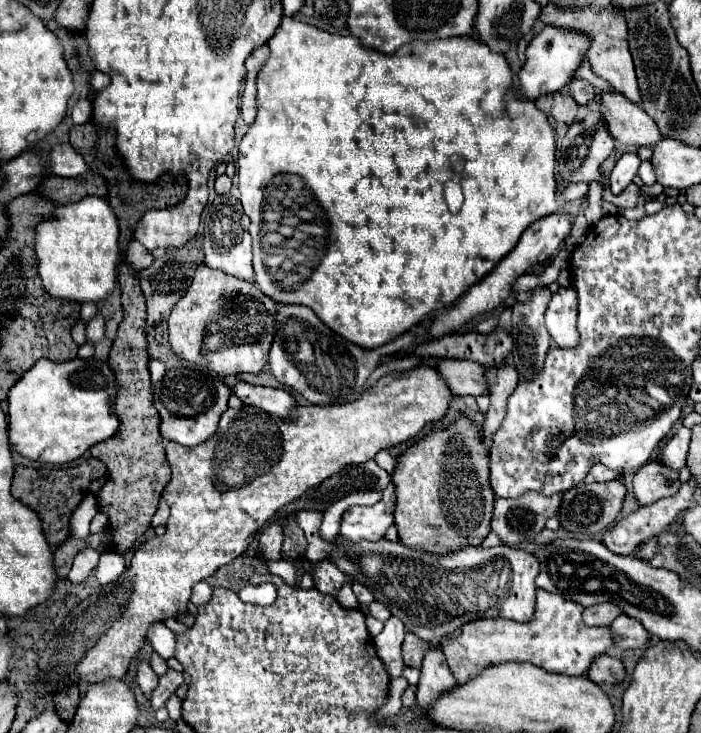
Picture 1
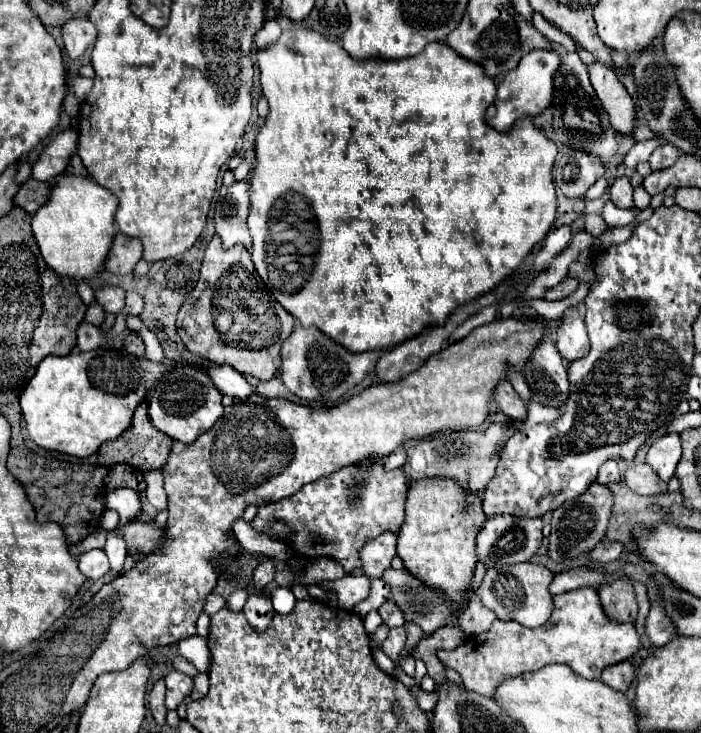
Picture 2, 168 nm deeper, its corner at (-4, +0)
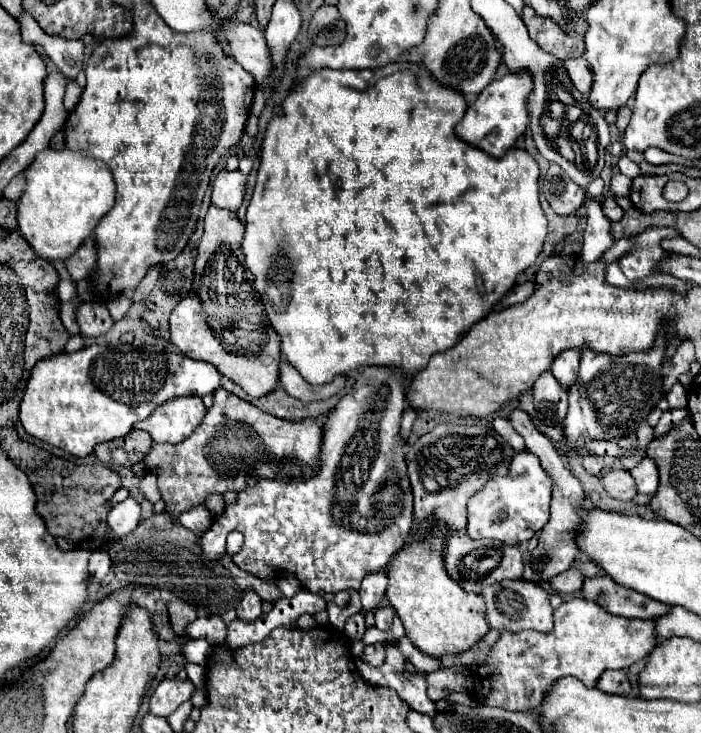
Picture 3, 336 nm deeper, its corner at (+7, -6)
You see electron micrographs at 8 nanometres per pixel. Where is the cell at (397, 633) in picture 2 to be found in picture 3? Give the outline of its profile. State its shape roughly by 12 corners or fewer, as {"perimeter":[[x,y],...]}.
{"perimeter":[[371,644],[359,656],[369,666],[385,662],[385,646]]}

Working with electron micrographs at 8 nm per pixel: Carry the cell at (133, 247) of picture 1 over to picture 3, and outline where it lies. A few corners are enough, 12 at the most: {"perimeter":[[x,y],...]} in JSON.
{"perimeter":[[93,238],[65,260],[75,282],[87,280],[97,262]]}

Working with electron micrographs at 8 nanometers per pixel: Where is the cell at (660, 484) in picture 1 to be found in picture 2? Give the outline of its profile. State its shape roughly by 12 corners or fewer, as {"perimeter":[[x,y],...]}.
{"perimeter":[[632,464],[624,484],[640,496],[668,492],[648,464]]}

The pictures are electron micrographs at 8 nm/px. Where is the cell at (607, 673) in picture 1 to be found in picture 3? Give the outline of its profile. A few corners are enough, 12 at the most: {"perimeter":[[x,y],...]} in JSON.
{"perimeter":[[607,670],[597,682],[607,694],[631,694],[625,670]]}

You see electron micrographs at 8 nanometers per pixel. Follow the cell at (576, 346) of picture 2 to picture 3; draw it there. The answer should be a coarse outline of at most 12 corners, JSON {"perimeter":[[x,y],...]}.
{"perimeter":[[565,350],[553,360],[551,374],[563,388],[575,384],[579,350]]}

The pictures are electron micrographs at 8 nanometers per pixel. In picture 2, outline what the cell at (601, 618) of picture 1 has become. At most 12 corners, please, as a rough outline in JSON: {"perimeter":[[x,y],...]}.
{"perimeter":[[630,578],[598,590],[604,614],[634,622],[638,604]]}

